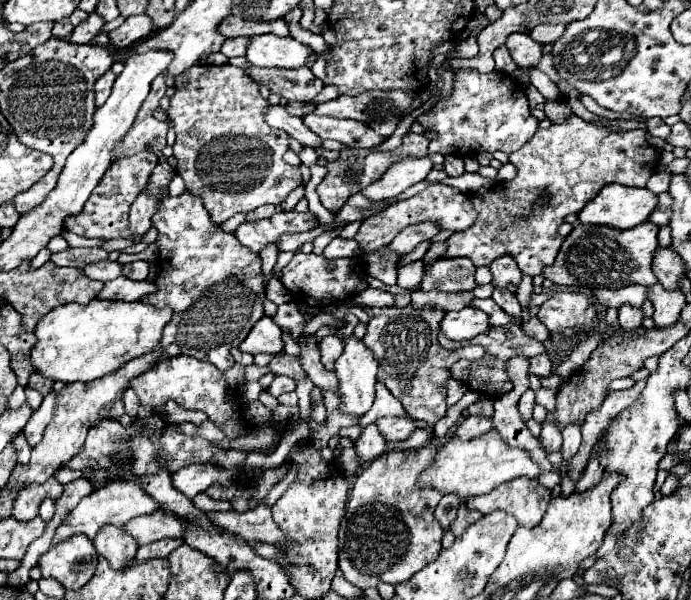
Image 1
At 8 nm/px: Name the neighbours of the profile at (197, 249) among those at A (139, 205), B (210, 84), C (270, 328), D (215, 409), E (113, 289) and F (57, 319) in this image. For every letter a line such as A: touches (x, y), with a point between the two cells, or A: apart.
A: touches (153, 214)
B: touches (204, 206)
C: touches (250, 329)
D: touches (195, 359)
E: touches (151, 293)
F: touches (161, 307)

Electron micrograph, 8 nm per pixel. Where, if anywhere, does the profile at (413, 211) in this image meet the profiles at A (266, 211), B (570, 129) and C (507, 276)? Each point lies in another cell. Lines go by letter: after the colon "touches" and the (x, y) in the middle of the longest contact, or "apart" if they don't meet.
A: apart
B: touches (475, 220)
C: apart

